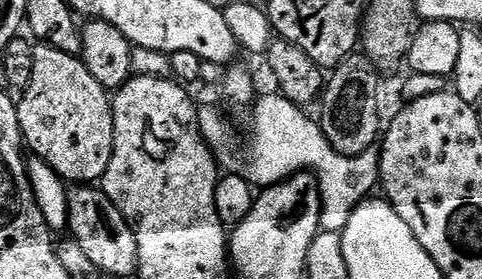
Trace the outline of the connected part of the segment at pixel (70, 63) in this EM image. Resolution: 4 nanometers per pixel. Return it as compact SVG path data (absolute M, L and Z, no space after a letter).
M42 42L34 45L33 76L29 86L22 89L23 101L18 101L19 129L23 131L26 147L31 148L38 159L45 161L57 175L67 182L99 182L109 166L113 154L113 114L112 97L93 74L83 65L79 56L70 56L57 50L51 44Z

